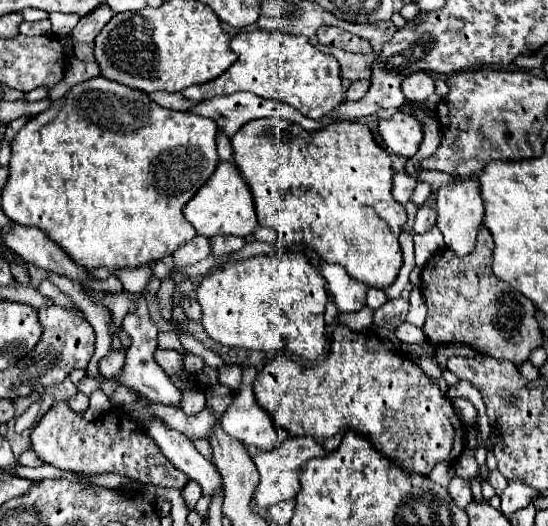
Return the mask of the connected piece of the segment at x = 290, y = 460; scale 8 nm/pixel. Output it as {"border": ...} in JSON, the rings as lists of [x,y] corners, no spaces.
{"border":[[[288,437],[288,439],[280,441],[274,451],[258,451],[252,457],[252,461],[258,469],[258,475],[260,475],[260,481],[258,481],[254,497],[252,497],[252,505],[268,509],[280,501],[294,499],[298,493],[298,487],[300,487],[300,481],[298,481],[300,467],[306,461],[316,459],[316,457],[324,457],[324,455],[326,455],[326,451],[312,437]]]}

